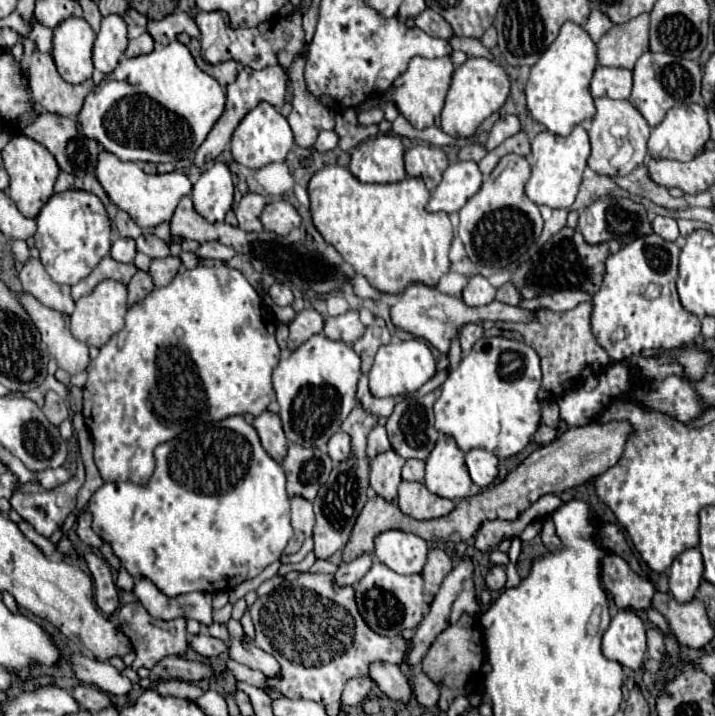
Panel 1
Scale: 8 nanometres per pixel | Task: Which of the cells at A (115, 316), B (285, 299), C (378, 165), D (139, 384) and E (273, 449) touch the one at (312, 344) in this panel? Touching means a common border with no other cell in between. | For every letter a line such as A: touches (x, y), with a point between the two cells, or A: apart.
A: apart
B: apart
C: apart
D: touches (270, 377)
E: touches (282, 428)

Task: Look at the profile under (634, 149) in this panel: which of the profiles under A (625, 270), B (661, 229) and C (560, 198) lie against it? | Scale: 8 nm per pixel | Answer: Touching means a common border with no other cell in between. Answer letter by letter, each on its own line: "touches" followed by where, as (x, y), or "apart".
A: apart
B: apart
C: touches (590, 147)

